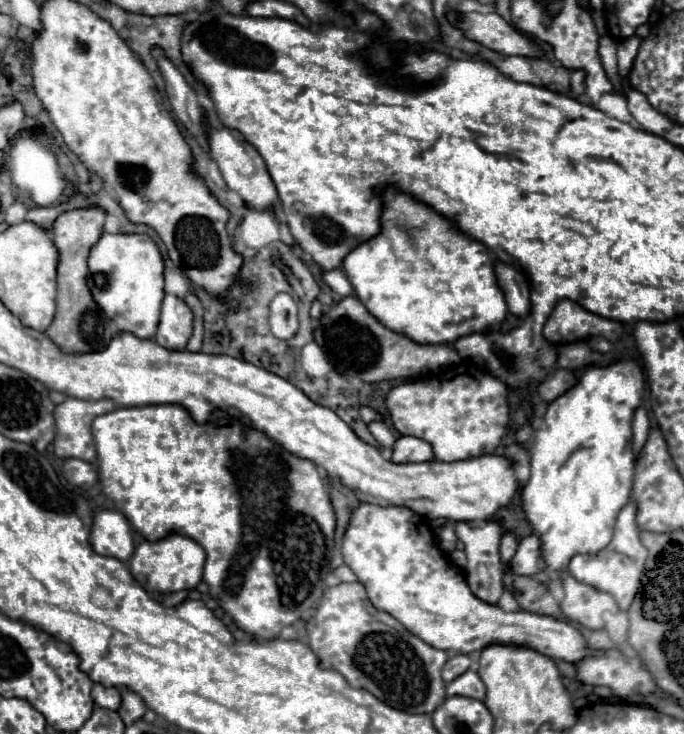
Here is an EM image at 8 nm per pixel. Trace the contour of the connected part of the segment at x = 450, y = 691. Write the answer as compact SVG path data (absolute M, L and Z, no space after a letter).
M474 670L464 672L462 676L454 678L448 686L446 686L446 694L448 696L468 696L468 698L476 698L476 700L484 700L484 682L480 680L480 676Z

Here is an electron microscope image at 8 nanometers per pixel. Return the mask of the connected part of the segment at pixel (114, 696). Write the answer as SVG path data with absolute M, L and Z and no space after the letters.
M94 684L92 698L94 698L96 706L108 708L108 710L118 710L118 706L120 706L120 690L118 688L106 688L102 684Z

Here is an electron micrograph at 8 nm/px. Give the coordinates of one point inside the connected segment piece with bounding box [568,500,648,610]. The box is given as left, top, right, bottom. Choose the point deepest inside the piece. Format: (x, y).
(617, 570)

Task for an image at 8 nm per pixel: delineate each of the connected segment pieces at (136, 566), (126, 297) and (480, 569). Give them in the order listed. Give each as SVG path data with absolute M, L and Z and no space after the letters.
M170 532L160 540L142 540L130 558L130 572L148 592L178 592L184 588L196 588L202 580L206 552L192 538L178 532Z
M104 232L90 248L88 268L90 292L106 316L118 316L114 318L118 330L132 332L138 338L152 338L164 298L164 260L154 240L146 234Z
M494 520L484 522L480 528L470 526L468 522L456 522L456 536L466 544L464 552L468 556L468 568L466 568L466 580L472 588L472 592L484 600L484 602L498 602L498 598L504 592L504 584L502 584L502 558L500 558L500 538L502 538L502 526Z

